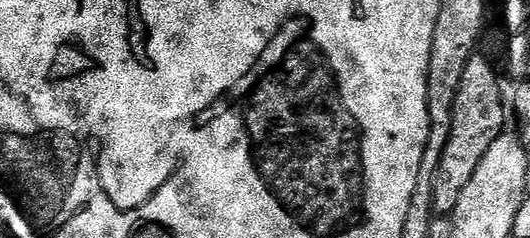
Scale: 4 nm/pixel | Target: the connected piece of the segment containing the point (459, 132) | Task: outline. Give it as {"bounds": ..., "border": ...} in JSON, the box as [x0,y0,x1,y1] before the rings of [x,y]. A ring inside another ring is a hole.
{"bounds":[434,54,508,218],"border":[[[482,54],[471,56],[468,66],[464,66],[464,78],[460,78],[460,91],[456,93],[452,114],[452,134],[434,175],[434,210],[439,217],[446,218],[453,213],[460,194],[464,194],[464,186],[472,182],[472,174],[476,174],[476,166],[480,166],[480,158],[484,158],[488,146],[503,135],[508,108],[502,105],[502,84],[494,72],[497,72],[495,65]]]}

